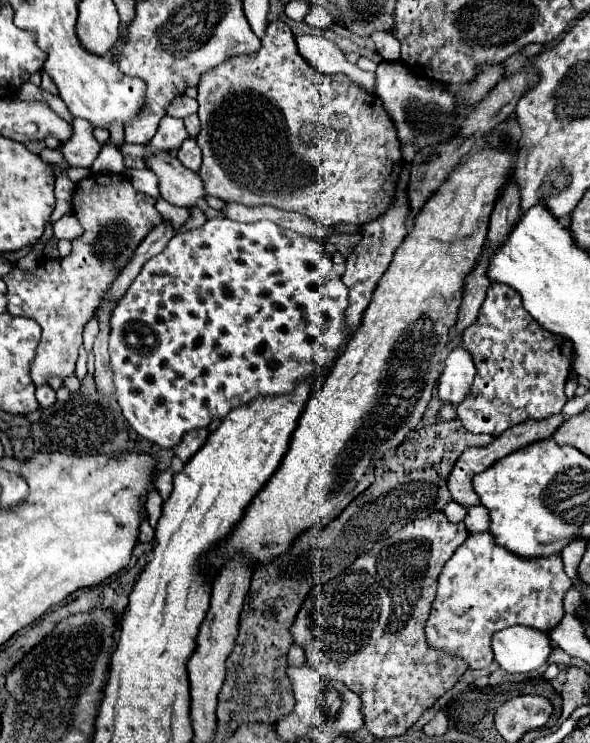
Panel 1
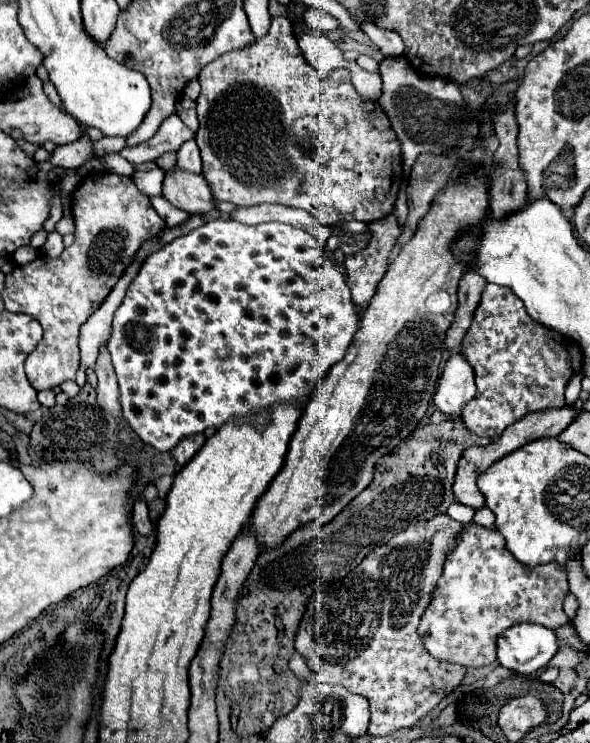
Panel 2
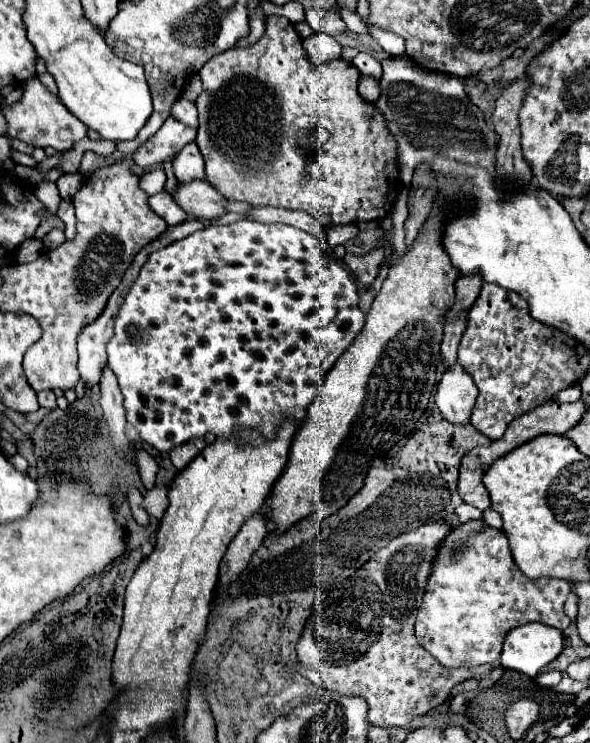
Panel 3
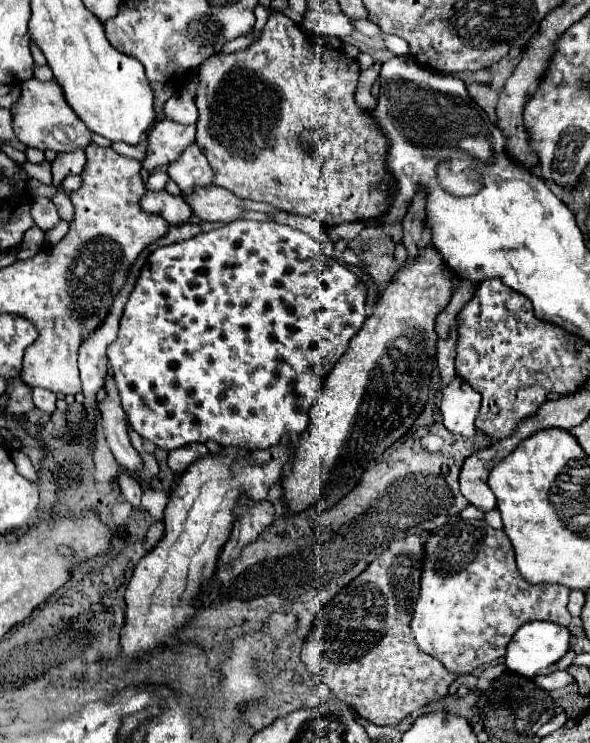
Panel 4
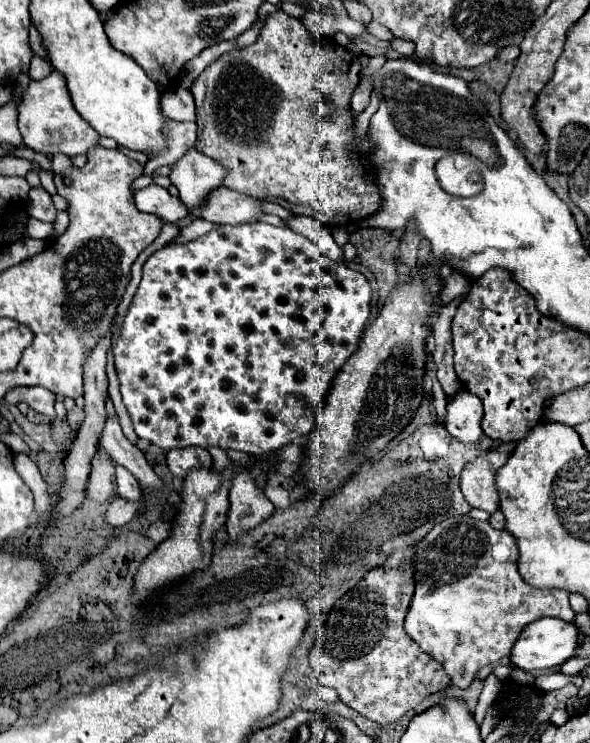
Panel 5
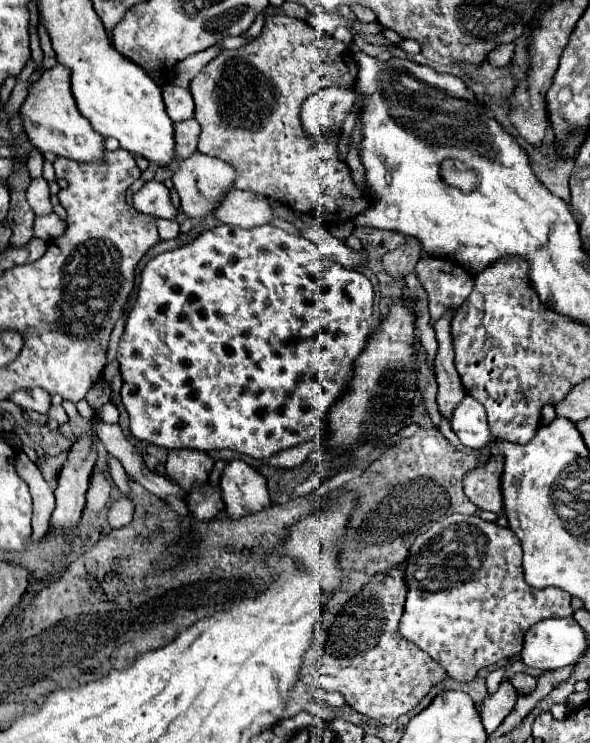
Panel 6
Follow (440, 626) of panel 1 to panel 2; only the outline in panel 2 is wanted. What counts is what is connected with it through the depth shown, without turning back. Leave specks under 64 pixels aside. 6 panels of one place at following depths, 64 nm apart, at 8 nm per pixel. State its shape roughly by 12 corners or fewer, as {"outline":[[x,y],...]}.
{"outline":[[470,522],[418,636],[436,660],[496,660],[498,636],[556,630],[566,572],[528,572]]}

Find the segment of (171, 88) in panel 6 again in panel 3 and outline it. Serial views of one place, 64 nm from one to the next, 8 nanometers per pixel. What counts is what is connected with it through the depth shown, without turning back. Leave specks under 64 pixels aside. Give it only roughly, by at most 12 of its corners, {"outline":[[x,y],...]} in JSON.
{"outline":[[186,96],[172,104],[170,114],[186,126],[198,126],[198,110]]}

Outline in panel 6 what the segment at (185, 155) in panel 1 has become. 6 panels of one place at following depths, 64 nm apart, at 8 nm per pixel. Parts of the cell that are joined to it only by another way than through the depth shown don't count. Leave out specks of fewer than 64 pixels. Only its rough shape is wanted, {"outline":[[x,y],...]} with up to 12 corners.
{"outline":[[194,152],[172,176],[180,210],[204,220],[234,188],[234,166]]}

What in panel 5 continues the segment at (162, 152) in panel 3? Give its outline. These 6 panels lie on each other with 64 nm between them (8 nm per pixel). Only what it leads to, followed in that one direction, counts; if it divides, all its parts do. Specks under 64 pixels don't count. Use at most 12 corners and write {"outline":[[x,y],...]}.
{"outline":[[168,120],[168,152],[152,156],[144,174],[176,164],[198,138],[196,122]]}

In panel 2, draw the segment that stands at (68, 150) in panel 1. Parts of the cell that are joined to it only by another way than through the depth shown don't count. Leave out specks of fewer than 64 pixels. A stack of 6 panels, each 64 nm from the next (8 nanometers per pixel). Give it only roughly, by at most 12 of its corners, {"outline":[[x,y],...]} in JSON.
{"outline":[[84,132],[80,142],[56,148],[52,166],[72,170],[92,156],[92,140]]}

